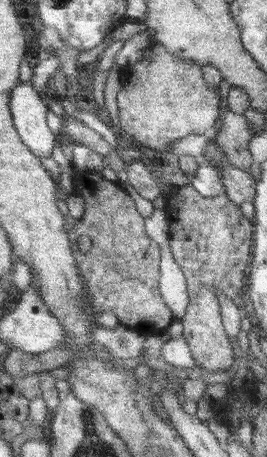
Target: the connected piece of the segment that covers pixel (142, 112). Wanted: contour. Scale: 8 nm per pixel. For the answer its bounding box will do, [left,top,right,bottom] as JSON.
[121,44,220,152]

